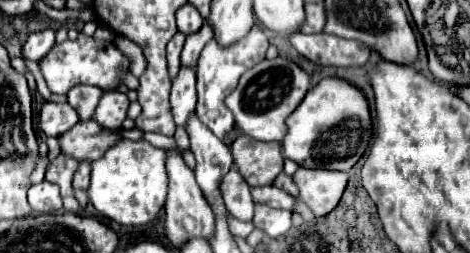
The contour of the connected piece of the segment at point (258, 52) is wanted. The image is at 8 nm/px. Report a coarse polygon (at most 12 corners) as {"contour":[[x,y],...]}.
{"contour":[[253,23],[223,47],[209,39],[197,63],[197,117],[219,139],[233,129],[225,97],[265,59]]}

